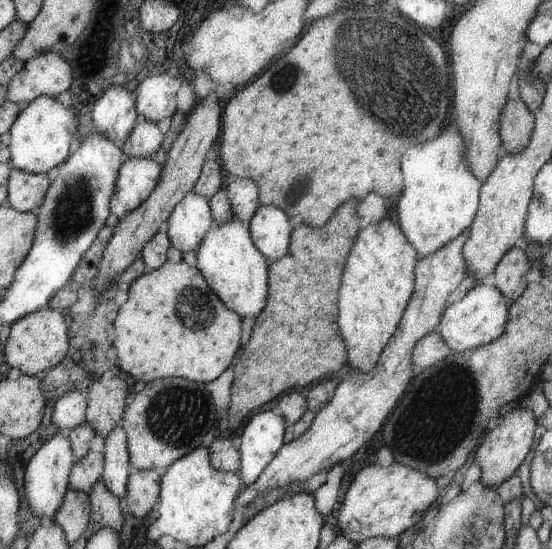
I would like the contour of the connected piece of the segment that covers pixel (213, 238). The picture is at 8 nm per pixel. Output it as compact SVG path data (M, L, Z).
M234 220L226 224L216 223L206 232L201 246L193 254L193 265L204 276L210 290L214 290L222 304L242 320L255 320L264 310L269 296L269 265L252 240L248 230Z

